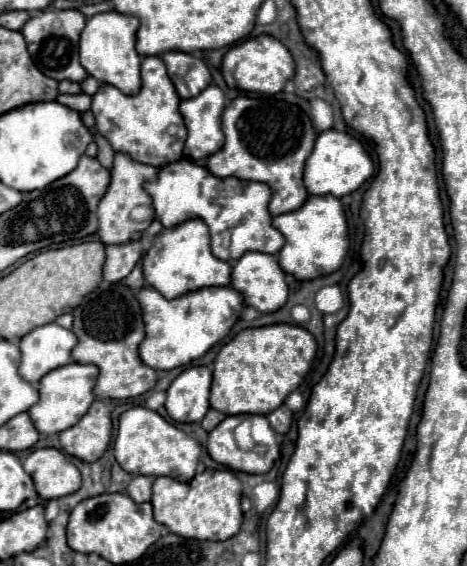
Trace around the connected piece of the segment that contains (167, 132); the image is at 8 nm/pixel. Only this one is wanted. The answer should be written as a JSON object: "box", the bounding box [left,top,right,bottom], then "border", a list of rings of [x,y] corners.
{"box":[92,56,186,166],"border":[[[146,56],[142,60],[142,90],[136,96],[126,96],[118,88],[110,84],[102,84],[98,92],[92,96],[92,114],[96,118],[96,130],[100,136],[104,136],[110,146],[116,152],[128,154],[134,162],[150,164],[150,166],[164,166],[172,164],[174,160],[182,158],[184,142],[186,142],[186,126],[178,112],[180,96],[174,92],[174,84],[170,84],[170,78],[166,74],[166,66],[162,64],[160,56]]]}

